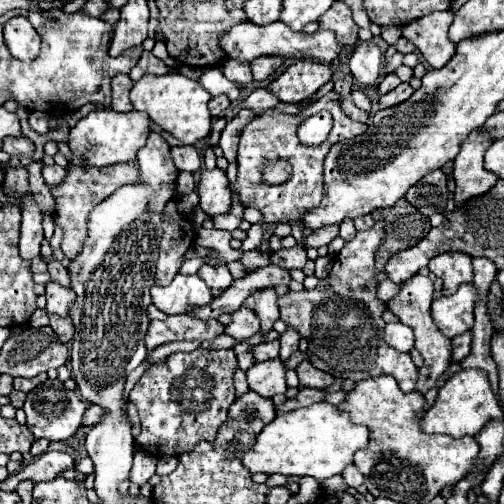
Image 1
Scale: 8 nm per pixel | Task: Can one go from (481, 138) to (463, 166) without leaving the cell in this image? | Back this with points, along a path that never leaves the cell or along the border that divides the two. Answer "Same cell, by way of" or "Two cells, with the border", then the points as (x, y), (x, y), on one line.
Same cell, by way of (468, 151)

